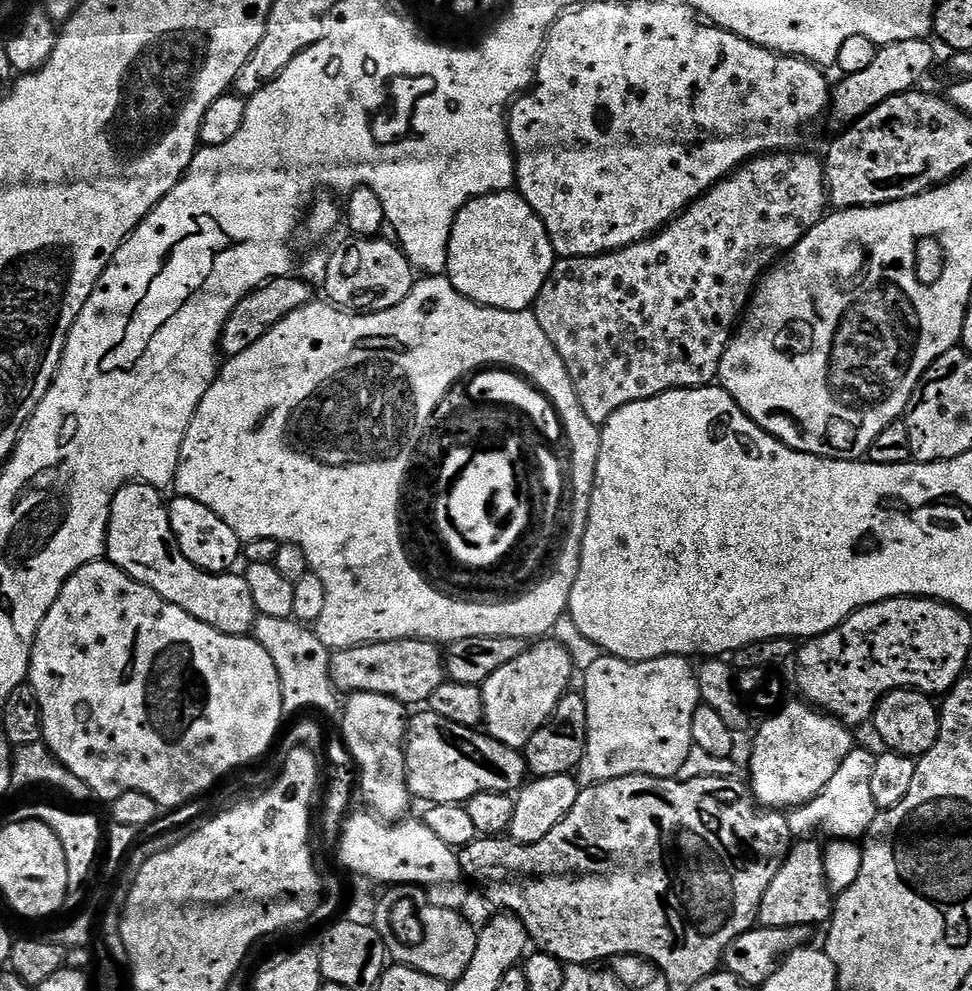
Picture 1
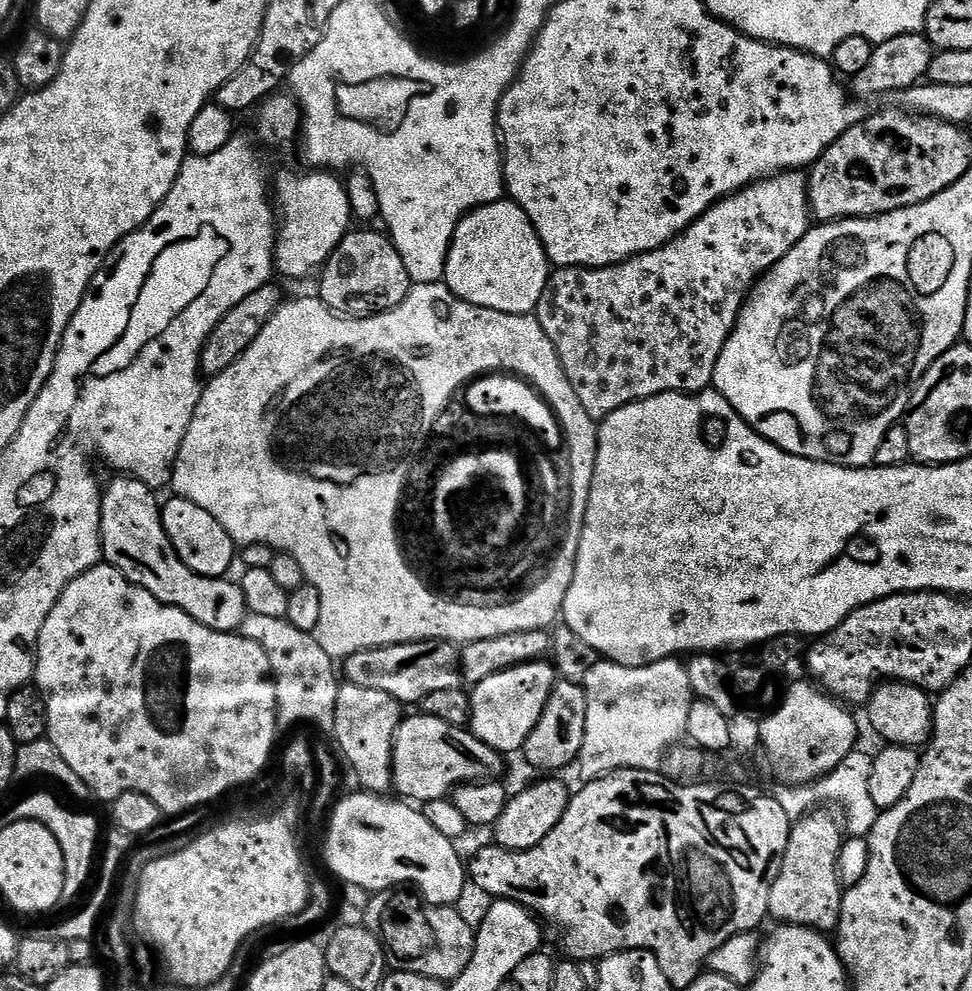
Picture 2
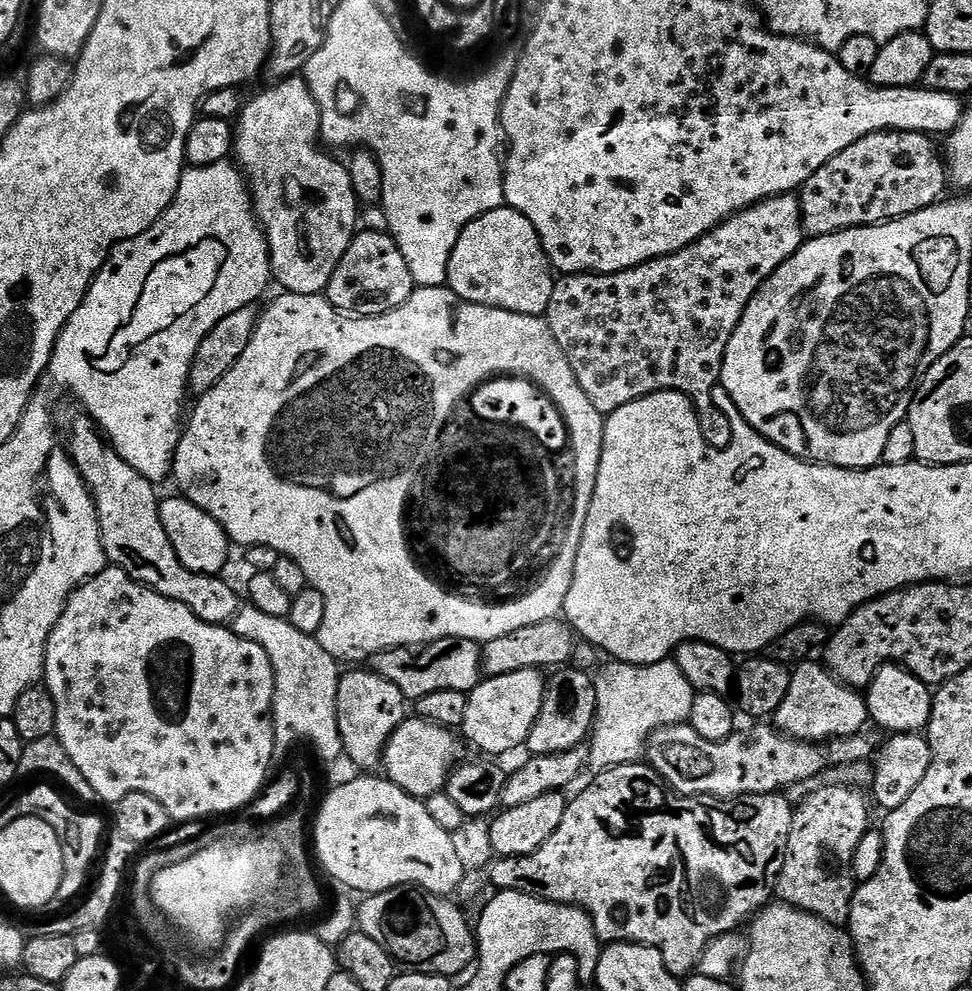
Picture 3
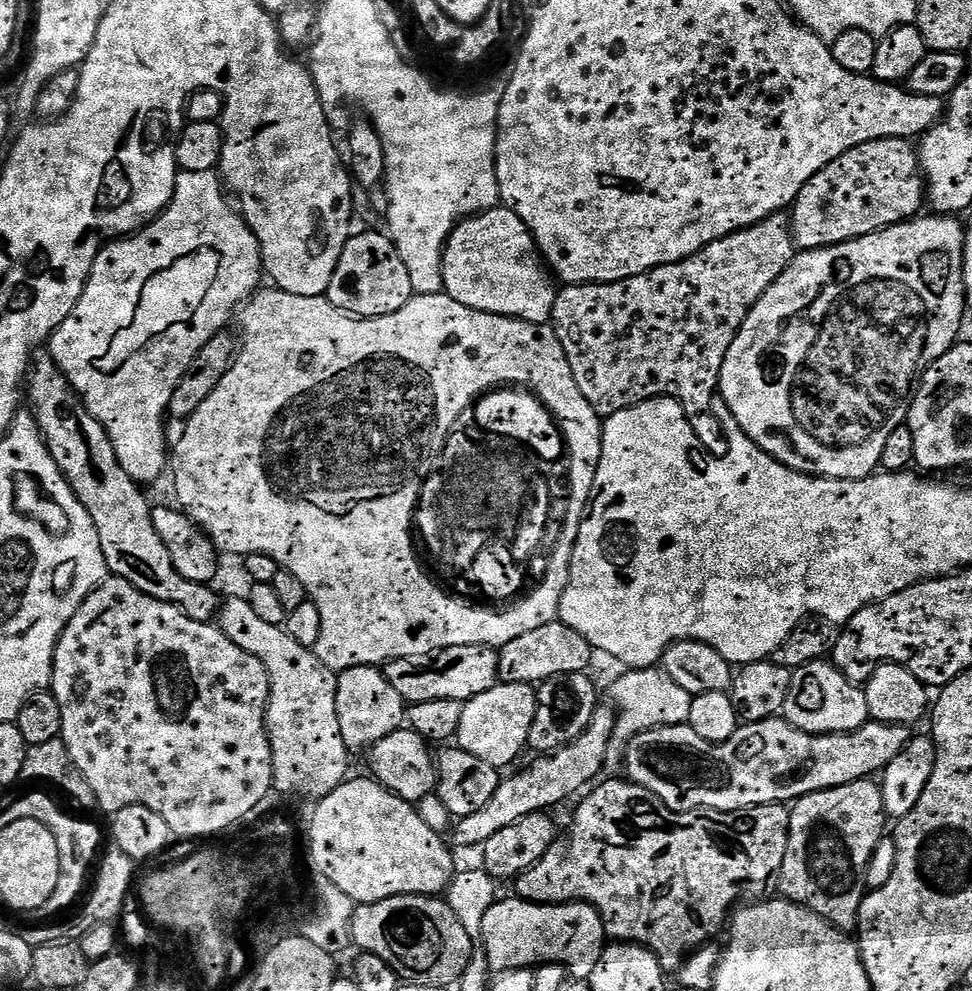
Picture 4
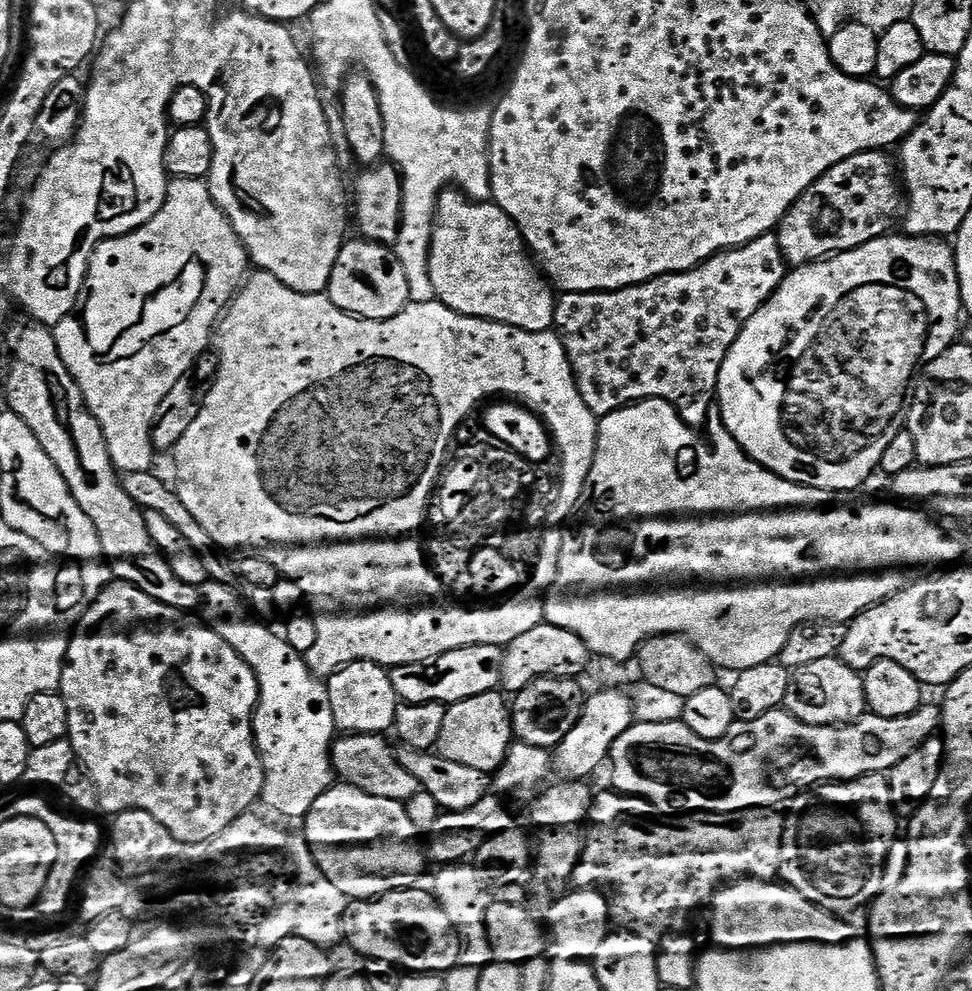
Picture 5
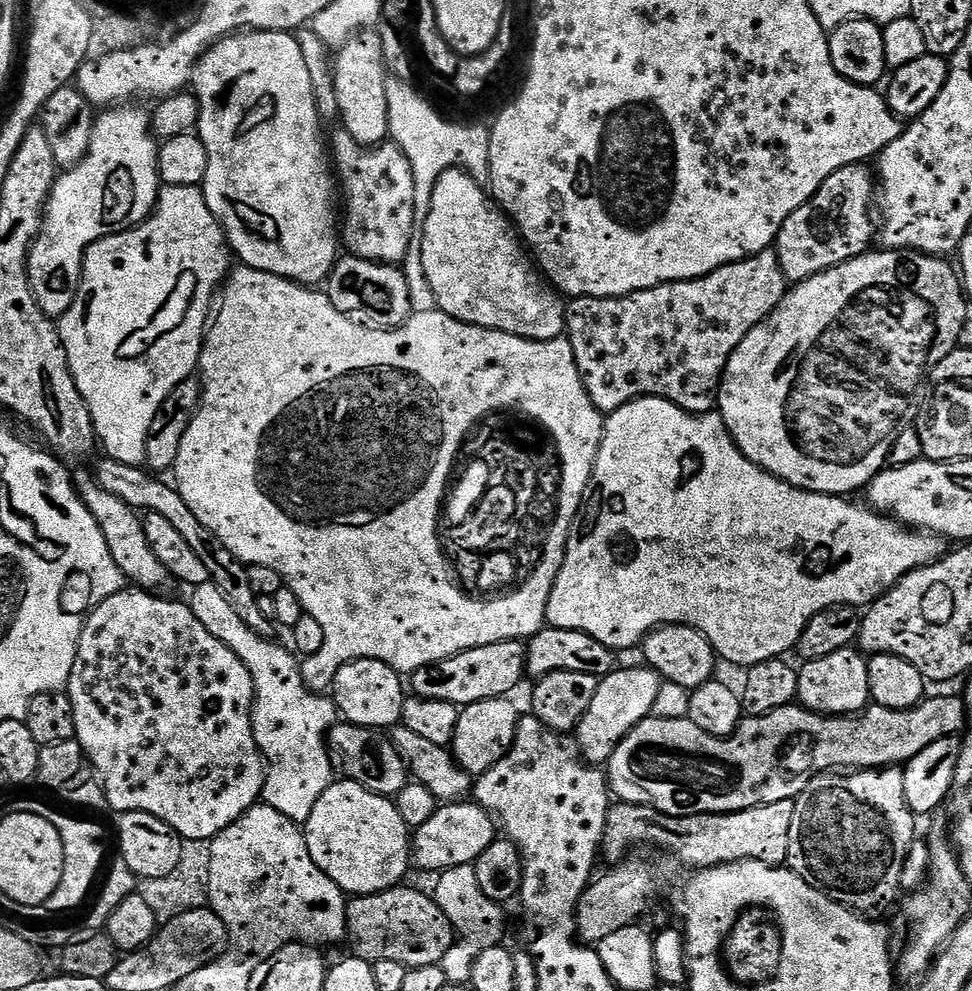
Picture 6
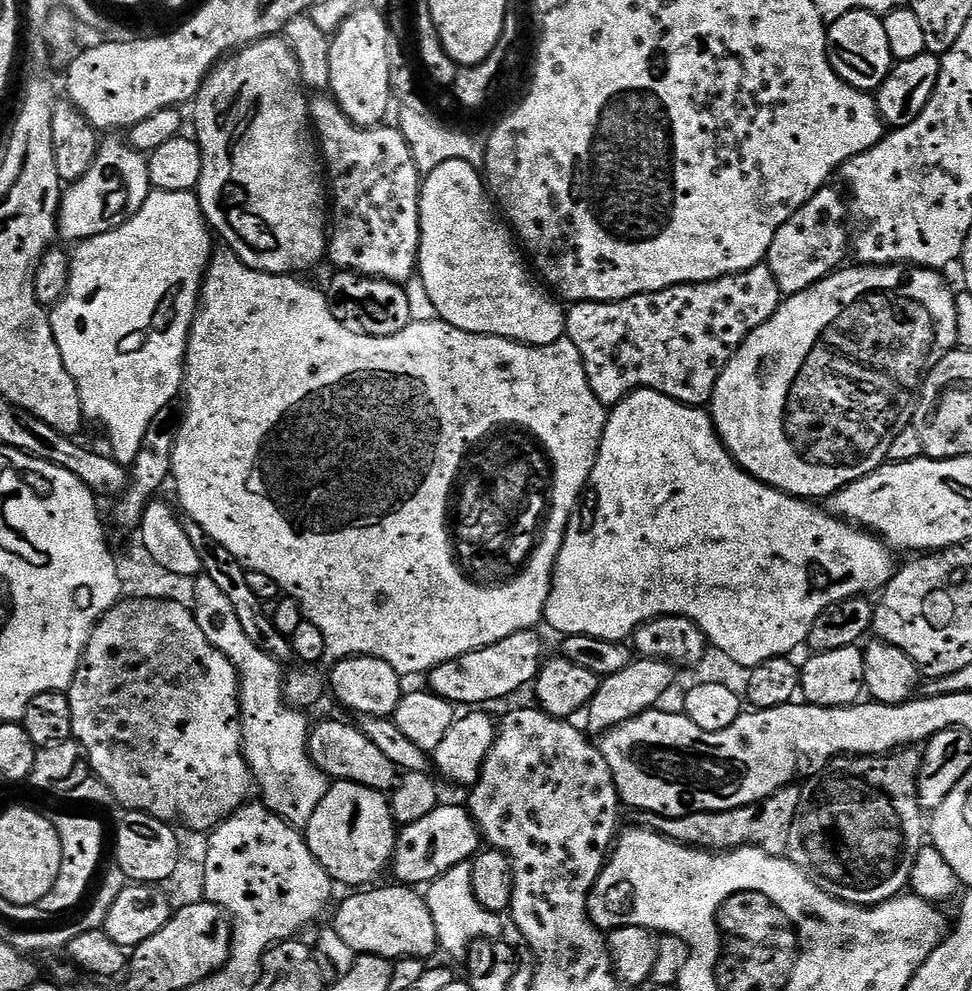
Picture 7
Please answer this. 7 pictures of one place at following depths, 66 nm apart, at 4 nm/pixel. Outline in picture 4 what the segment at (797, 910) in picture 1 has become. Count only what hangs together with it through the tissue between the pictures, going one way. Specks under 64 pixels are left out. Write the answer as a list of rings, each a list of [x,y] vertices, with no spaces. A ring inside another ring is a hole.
[[[868,778],[799,797],[790,808],[786,858],[778,873],[783,899],[818,910],[835,928],[851,933],[866,895],[868,867],[886,834],[884,820],[879,783]]]

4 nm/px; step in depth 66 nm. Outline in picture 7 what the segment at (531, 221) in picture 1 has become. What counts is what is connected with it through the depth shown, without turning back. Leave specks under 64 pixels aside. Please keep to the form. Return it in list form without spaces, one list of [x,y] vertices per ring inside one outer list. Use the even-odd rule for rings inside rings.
[[[451,160],[442,162],[442,166],[423,177],[420,186],[418,278],[426,286],[426,294],[430,294],[430,302],[434,302],[437,317],[470,334],[497,336],[517,340],[520,344],[546,346],[565,339],[565,305],[533,275],[511,227],[502,220],[500,224],[499,219],[501,217],[490,199],[489,189],[477,165],[468,164],[464,160]]]

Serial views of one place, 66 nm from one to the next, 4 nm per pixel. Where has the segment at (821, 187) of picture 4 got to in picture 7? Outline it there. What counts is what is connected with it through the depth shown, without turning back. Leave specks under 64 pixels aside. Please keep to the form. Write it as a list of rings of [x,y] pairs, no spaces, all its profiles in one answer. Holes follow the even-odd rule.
[[[833,186],[819,188],[792,217],[774,234],[766,263],[774,282],[785,297],[814,286],[831,272],[837,271],[850,256],[850,232],[844,219],[849,219],[850,204],[845,193]]]

